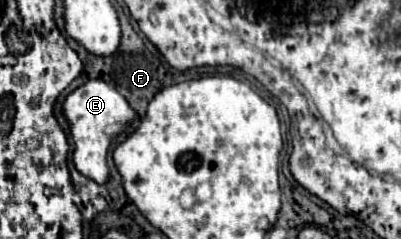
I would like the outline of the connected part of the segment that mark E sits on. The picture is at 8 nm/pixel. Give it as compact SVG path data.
M86 81L84 85L80 85L76 91L72 91L66 101L64 101L64 115L70 123L70 131L72 131L72 139L76 143L74 149L74 165L76 169L104 185L110 177L110 169L108 169L108 149L110 143L126 129L126 125L136 117L136 111L130 107L130 103L124 99L124 95L120 95L114 87L110 87L104 81Z

